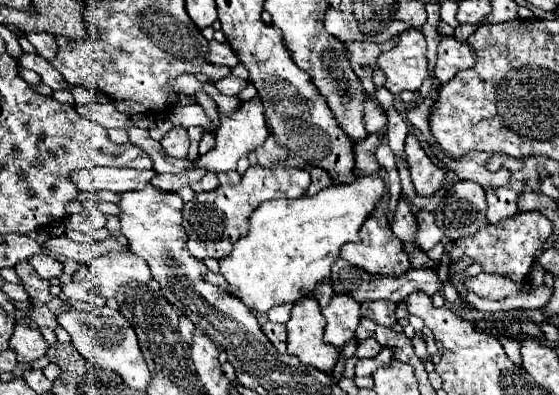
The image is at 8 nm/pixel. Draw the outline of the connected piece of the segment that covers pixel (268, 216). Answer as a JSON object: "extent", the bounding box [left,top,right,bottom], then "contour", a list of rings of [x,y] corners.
{"extent":[219,176,387,312],"contour":[[[359,176],[355,182],[335,184],[315,196],[263,202],[263,206],[259,206],[249,220],[249,234],[235,242],[233,252],[227,258],[219,260],[221,274],[229,282],[233,294],[257,312],[267,312],[277,304],[297,302],[309,296],[319,282],[331,278],[331,266],[339,260],[341,246],[347,242],[359,242],[359,230],[363,222],[377,208],[385,192],[387,184],[379,176]]]}

